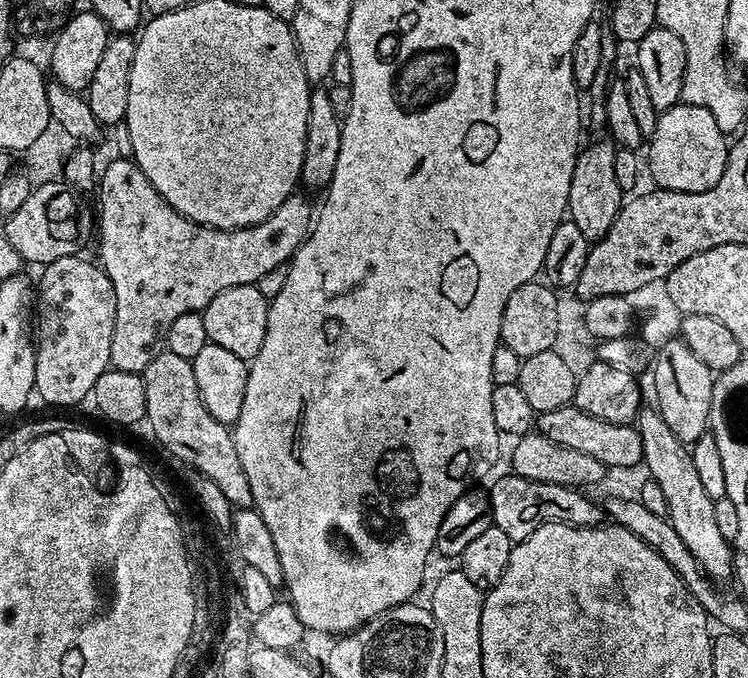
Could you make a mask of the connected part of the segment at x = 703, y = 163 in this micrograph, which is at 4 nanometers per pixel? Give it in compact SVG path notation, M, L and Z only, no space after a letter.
M681 102L659 113L656 122L657 128L646 144L646 168L652 171L653 185L675 192L701 192L716 185L728 161L730 144L726 134L718 130L714 114L702 106Z

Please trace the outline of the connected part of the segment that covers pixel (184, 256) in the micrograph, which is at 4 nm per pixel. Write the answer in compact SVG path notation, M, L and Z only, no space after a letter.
M112 158L112 161L105 168L103 165L98 176L99 192L98 240L100 236L100 257L98 257L98 260L103 267L104 273L108 275L110 282L114 286L114 298L116 299L114 342L110 342L111 367L126 370L127 372L143 374L146 366L150 366L150 362L154 362L156 355L165 347L166 337L170 325L174 323L174 318L182 318L182 314L187 312L200 312L211 300L218 298L218 294L222 294L222 290L242 286L243 284L257 285L264 274L268 274L276 267L287 265L293 254L300 248L300 245L308 239L308 233L314 223L314 208L308 205L307 198L300 196L301 194L293 194L286 198L286 202L282 202L282 206L278 206L278 210L274 214L270 214L270 218L253 224L250 228L211 228L205 224L195 224L190 218L183 216L181 212L174 210L174 206L170 206L170 202L166 202L166 198L162 198L162 194L158 194L158 190L154 190L150 178L146 178L146 174L142 174L142 170L136 165L136 161L131 158Z

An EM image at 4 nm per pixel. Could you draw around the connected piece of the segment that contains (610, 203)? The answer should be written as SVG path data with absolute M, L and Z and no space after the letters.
M611 139L596 140L593 144L585 143L576 156L574 178L570 178L570 194L568 195L567 215L586 234L590 242L601 240L614 226L614 218L620 212L622 193L618 186L618 178L614 178L614 158L617 147Z

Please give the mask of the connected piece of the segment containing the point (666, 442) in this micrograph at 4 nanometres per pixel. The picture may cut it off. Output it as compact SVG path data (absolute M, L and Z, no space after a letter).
M645 407L641 411L638 427L644 450L643 467L648 467L647 475L658 482L658 486L662 486L662 494L666 497L668 507L667 518L674 526L674 531L682 537L682 543L689 548L690 554L694 554L698 566L702 566L702 570L712 581L731 581L732 545L729 540L722 538L718 530L714 519L716 501L710 498L710 494L706 494L706 486L702 486L702 481L698 478L689 445L674 438L674 430L666 426L655 407Z

